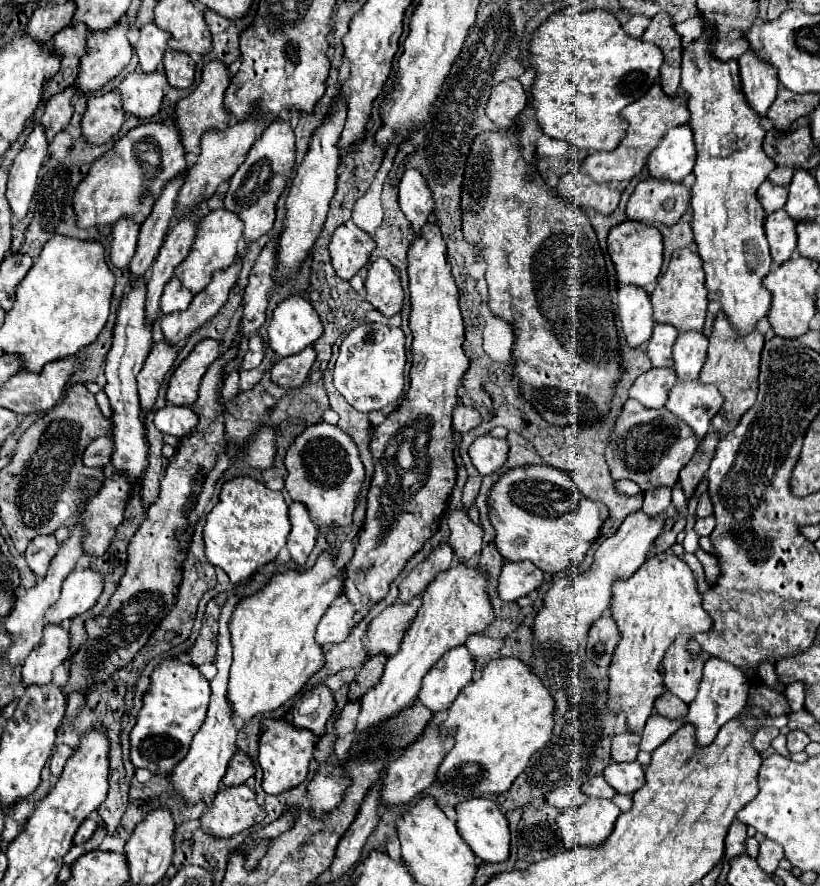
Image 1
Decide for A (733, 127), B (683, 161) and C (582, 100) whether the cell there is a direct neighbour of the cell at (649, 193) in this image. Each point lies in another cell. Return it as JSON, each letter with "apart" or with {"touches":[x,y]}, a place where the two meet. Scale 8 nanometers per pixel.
{"A":{"touches":[689,200]},"B":{"touches":[665,180]},"C":"apart"}

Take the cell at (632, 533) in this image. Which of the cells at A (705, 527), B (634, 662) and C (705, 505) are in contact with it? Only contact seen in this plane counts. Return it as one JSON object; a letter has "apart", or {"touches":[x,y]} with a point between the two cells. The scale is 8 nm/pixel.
{"A":"apart","B":{"touches":[626,578]},"C":"apart"}

